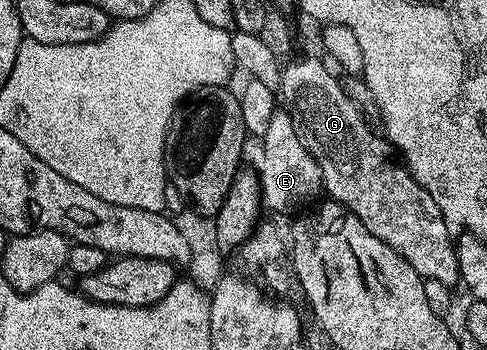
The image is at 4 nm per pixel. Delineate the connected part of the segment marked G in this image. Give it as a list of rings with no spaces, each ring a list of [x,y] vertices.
[[[320,56],[301,57],[282,68],[279,101],[296,122],[305,149],[319,165],[324,192],[332,200],[346,205],[360,219],[363,227],[375,235],[375,239],[383,239],[387,247],[403,255],[403,259],[415,267],[422,279],[439,279],[439,283],[456,286],[459,274],[455,237],[443,219],[435,199],[431,199],[428,191],[414,179],[392,143],[365,122],[365,117],[361,114],[364,112],[343,93],[338,78],[327,75],[327,67],[323,67]]]

